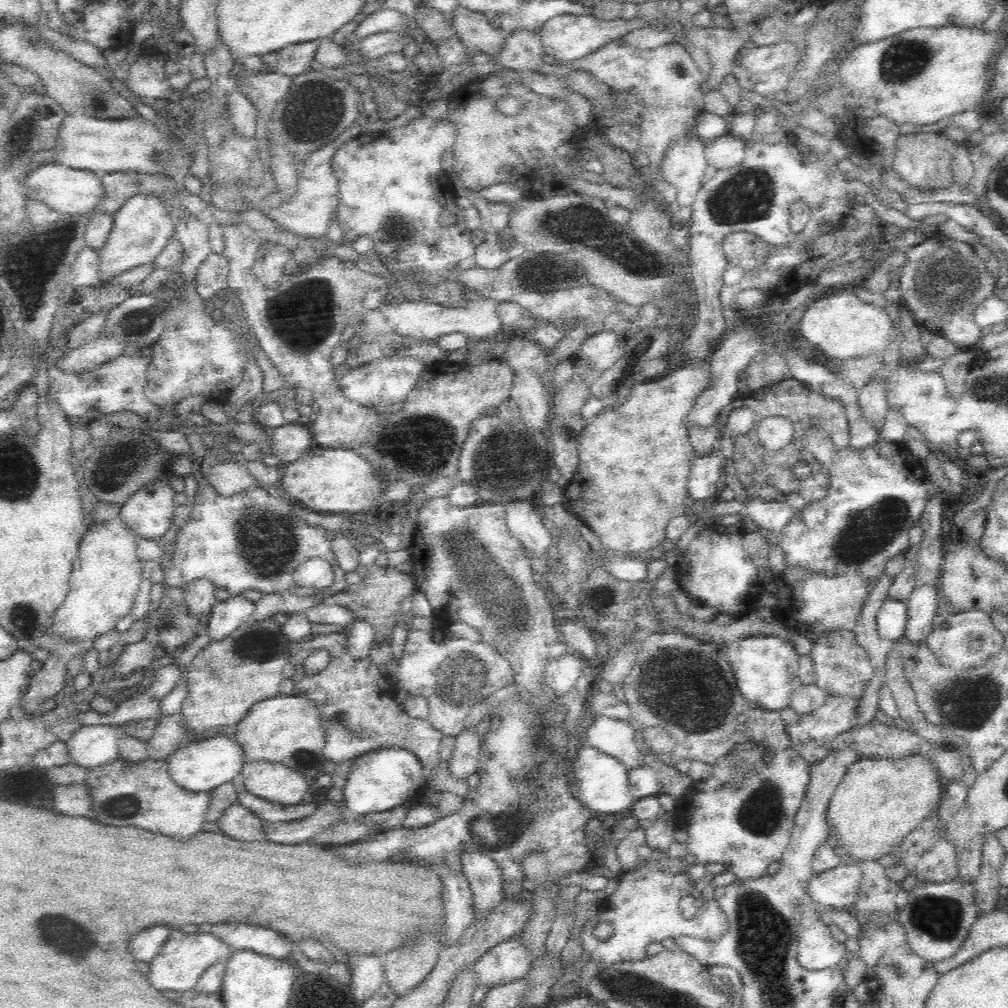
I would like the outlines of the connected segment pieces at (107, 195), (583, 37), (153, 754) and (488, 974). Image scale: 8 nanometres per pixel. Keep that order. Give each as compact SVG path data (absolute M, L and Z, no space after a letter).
M111 172L101 175L104 200L102 200L102 206L95 212L108 212L114 215L128 198L135 195L134 190L140 174Z
M561 14L552 17L539 32L542 47L548 60L558 63L572 63L580 61L582 58L588 57L588 54L599 50L608 42L622 39L625 34L628 34L635 28L640 28L644 25L649 25L645 20L640 20L636 16L632 20L624 20L622 17L615 18L614 20L606 20L595 17L592 14L588 15L574 15L574 14Z
M180 713L161 715L157 720L154 732L146 742L148 757L152 760L166 760L168 755L194 736L184 735L182 730L188 730L183 724Z
M514 936L494 946L471 965L475 985L487 989L524 978L534 958L522 946L522 936Z

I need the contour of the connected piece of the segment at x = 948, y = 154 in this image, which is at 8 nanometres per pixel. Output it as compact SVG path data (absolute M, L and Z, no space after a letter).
M906 134L895 142L891 168L898 176L918 190L938 190L953 184L951 169L952 153L958 146L952 139L942 134Z

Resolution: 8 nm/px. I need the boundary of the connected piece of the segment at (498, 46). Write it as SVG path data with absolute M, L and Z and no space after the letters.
M458 6L452 16L456 35L464 43L469 55L487 53L492 56L504 49L507 37L497 23L481 12Z

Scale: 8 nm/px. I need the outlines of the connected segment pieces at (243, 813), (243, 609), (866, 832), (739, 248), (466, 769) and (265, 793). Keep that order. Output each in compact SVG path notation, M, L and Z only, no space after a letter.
M236 802L231 804L224 810L217 820L217 825L219 826L222 833L230 838L235 838L236 840L243 841L255 841L262 840L265 838L264 825L268 822L260 820L256 814L250 812L247 808L244 808L242 804Z
M232 596L226 600L215 599L214 606L208 614L208 630L212 640L220 640L232 634L242 626L255 609L255 603L250 602L246 596Z
M914 753L913 755L908 755L907 757L898 758L886 758L886 757L859 757L856 762L853 762L837 786L832 800L830 801L828 807L828 826L832 833L836 833L836 839L840 843L844 844L844 848L848 849L848 853L856 859L862 859L867 861L877 861L884 855L892 854L898 848L899 844L902 842L903 838L915 828L919 822L922 822L927 816L930 816L932 812L936 811L936 806L939 804L941 799L941 789L940 789L940 773L934 765L934 761L930 757L922 753Z
M748 231L730 233L727 237L724 237L722 245L727 262L730 262L730 264L735 267L742 266L745 271L758 268L761 264L764 264L764 261L767 259L769 245L760 237Z
M466 728L455 736L454 748L448 760L452 777L464 781L477 772L482 735L483 731Z
M246 762L241 773L250 794L282 806L300 804L310 785L302 773L276 762Z

